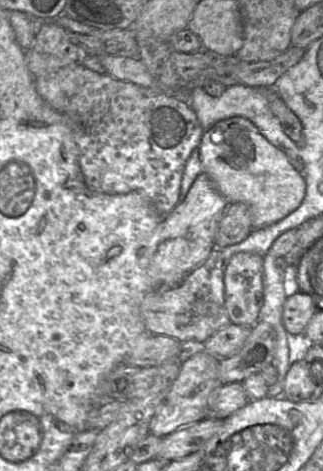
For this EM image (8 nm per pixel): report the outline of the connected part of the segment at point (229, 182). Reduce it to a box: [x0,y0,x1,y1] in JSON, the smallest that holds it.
[199,117,305,229]

